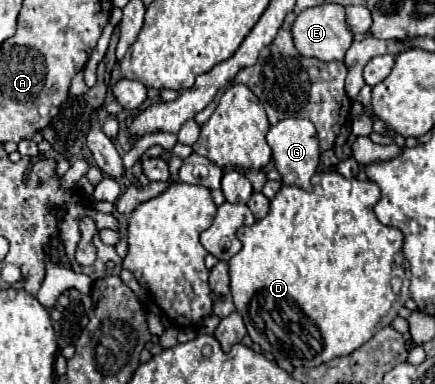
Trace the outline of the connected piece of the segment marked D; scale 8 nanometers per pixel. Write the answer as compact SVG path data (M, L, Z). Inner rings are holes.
M322 171L312 177L310 193L302 191L300 187L294 187L294 185L284 185L278 191L278 195L270 201L270 211L264 219L256 221L250 227L241 227L237 231L237 237L242 241L242 249L228 261L230 263L230 291L232 291L236 311L242 315L250 339L254 343L258 343L262 347L262 351L272 353L274 357L280 357L280 359L288 359L294 367L316 367L316 365L322 365L334 357L350 355L354 349L358 349L360 345L370 341L376 331L380 331L382 327L392 323L392 319L398 315L398 309L404 307L406 299L410 297L410 293L408 293L410 265L406 263L406 257L402 253L402 243L404 243L402 231L382 225L372 211L372 207L378 203L378 199L380 199L380 187L376 183L360 181L360 179L346 179L336 171ZM394 279L402 281L398 291L394 291L394 285L392 285Z

